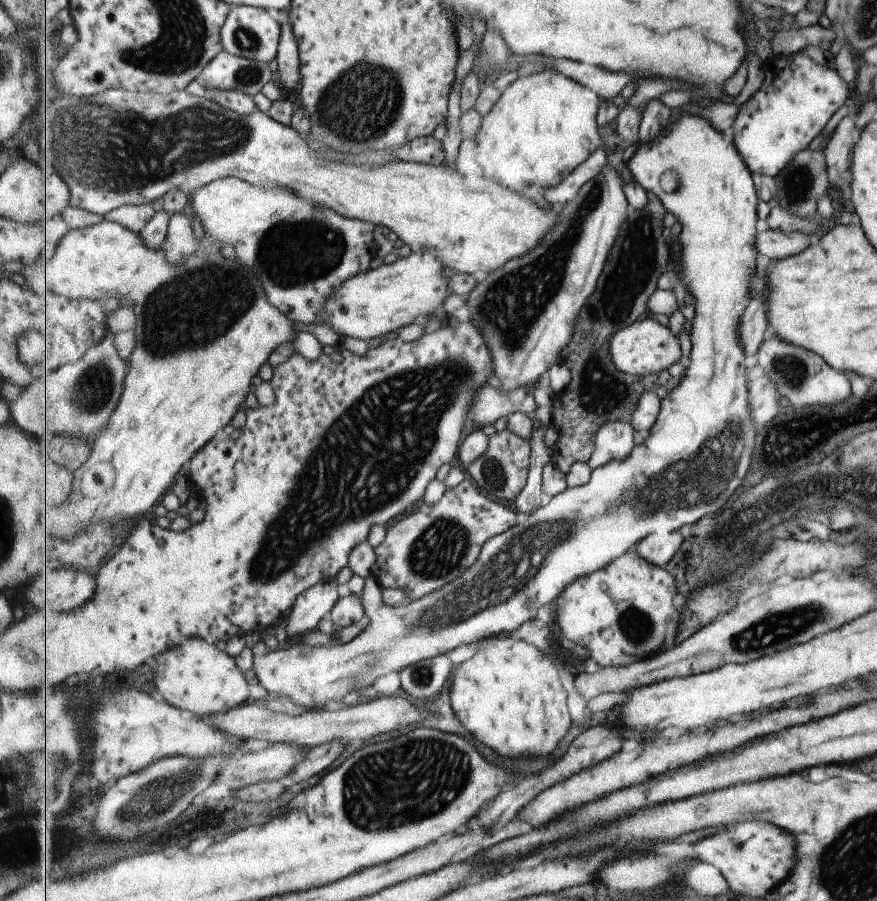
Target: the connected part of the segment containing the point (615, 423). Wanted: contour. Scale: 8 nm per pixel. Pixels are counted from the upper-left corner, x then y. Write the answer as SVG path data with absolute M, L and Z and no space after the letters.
M621 419L604 422L596 434L596 450L588 462L591 468L595 470L613 459L626 459L636 447L635 431L630 422Z

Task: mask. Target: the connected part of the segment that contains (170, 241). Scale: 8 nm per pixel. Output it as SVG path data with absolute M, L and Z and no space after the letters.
M175 213L169 219L167 238L159 248L169 262L177 264L189 255L199 252L199 241L193 230L192 219L183 213Z

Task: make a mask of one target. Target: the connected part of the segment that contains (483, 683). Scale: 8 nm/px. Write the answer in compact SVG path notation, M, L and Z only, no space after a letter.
M513 633L506 637L495 634L484 638L478 651L453 672L450 697L455 714L483 744L505 758L553 754L573 722L567 706L569 694L561 684L557 663L551 655L529 646Z

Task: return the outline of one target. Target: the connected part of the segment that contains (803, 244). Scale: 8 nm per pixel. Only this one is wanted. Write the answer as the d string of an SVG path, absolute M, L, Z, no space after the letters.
M762 225L757 237L757 244L759 246L759 260L757 260L759 274L763 274L765 266L769 262L773 262L773 260L783 260L783 258L801 254L809 246L809 242L812 242L816 236L817 234L809 236L801 229L784 234L781 231L771 231Z

